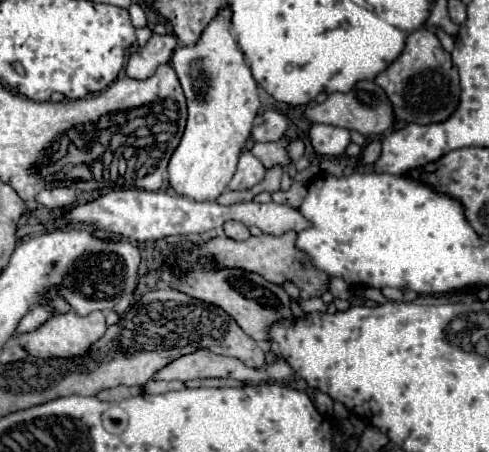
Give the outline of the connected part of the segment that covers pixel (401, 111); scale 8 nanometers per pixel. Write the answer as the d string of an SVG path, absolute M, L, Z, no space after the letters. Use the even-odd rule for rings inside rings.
M417 29L407 37L407 45L401 53L401 57L397 57L397 61L393 61L393 65L389 65L389 69L385 69L383 73L379 73L375 77L375 83L385 91L385 95L389 97L391 105L393 105L393 113L395 113L395 121L405 121L405 123L417 123L417 125L431 125L431 123L441 123L447 121L453 111L459 105L459 95L461 95L461 87L459 87L459 73L457 67L451 61L451 55L441 47L439 39L435 37L435 33L427 31L427 29Z

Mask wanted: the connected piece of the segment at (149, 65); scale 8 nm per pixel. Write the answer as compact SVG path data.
M153 35L143 49L135 51L129 57L129 63L125 67L127 77L149 79L159 65L171 61L175 47L177 47L175 35Z

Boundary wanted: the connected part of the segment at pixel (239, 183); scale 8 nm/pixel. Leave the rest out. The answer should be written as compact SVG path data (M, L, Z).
M243 149L237 163L237 171L229 183L229 189L233 191L251 189L253 185L257 185L257 181L261 181L261 177L265 177L265 167L257 161L257 157L253 157L251 151Z

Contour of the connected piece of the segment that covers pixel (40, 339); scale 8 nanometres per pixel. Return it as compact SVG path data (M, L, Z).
M67 311L61 315L49 317L39 329L29 333L19 333L17 341L19 345L33 357L75 357L85 353L93 341L101 339L105 333L105 315L103 313L89 313L89 317L77 317L77 313Z

